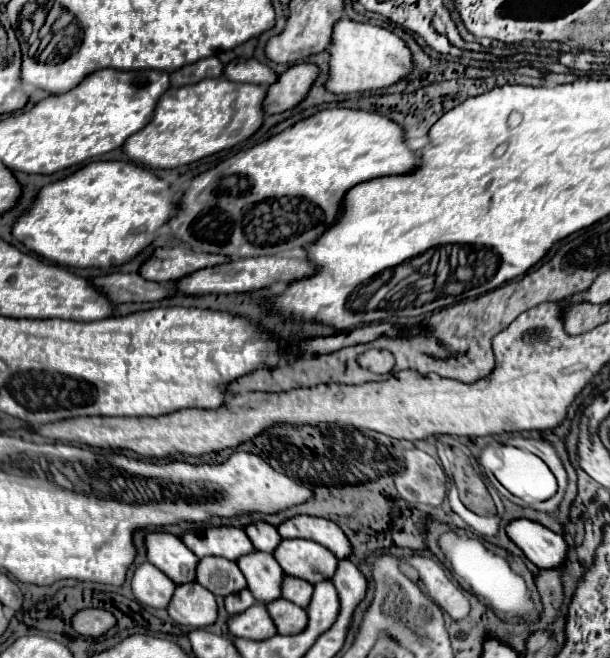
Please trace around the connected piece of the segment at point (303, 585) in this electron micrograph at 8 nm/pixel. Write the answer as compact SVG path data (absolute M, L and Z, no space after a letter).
M284 576L282 580L282 596L302 608L306 608L310 604L310 598L312 598L312 584L302 580L302 578L296 578L296 576Z

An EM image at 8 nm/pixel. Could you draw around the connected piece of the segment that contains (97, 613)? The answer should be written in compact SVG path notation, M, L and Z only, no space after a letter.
M82 608L72 616L72 628L82 636L102 636L114 626L116 618L112 612L102 608Z

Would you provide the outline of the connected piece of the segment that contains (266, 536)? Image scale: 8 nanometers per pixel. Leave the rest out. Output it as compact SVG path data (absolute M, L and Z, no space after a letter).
M258 520L258 522L252 522L246 526L246 534L250 536L252 544L256 550L262 550L262 552L274 552L274 548L280 544L280 534L276 530L274 524L268 524L264 520Z

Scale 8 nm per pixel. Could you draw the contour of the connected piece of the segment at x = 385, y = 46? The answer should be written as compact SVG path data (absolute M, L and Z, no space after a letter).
M342 18L334 24L332 44L330 44L330 76L326 80L326 90L334 94L350 94L350 92L366 92L378 90L406 78L412 70L412 54L404 40L386 28L354 22Z

